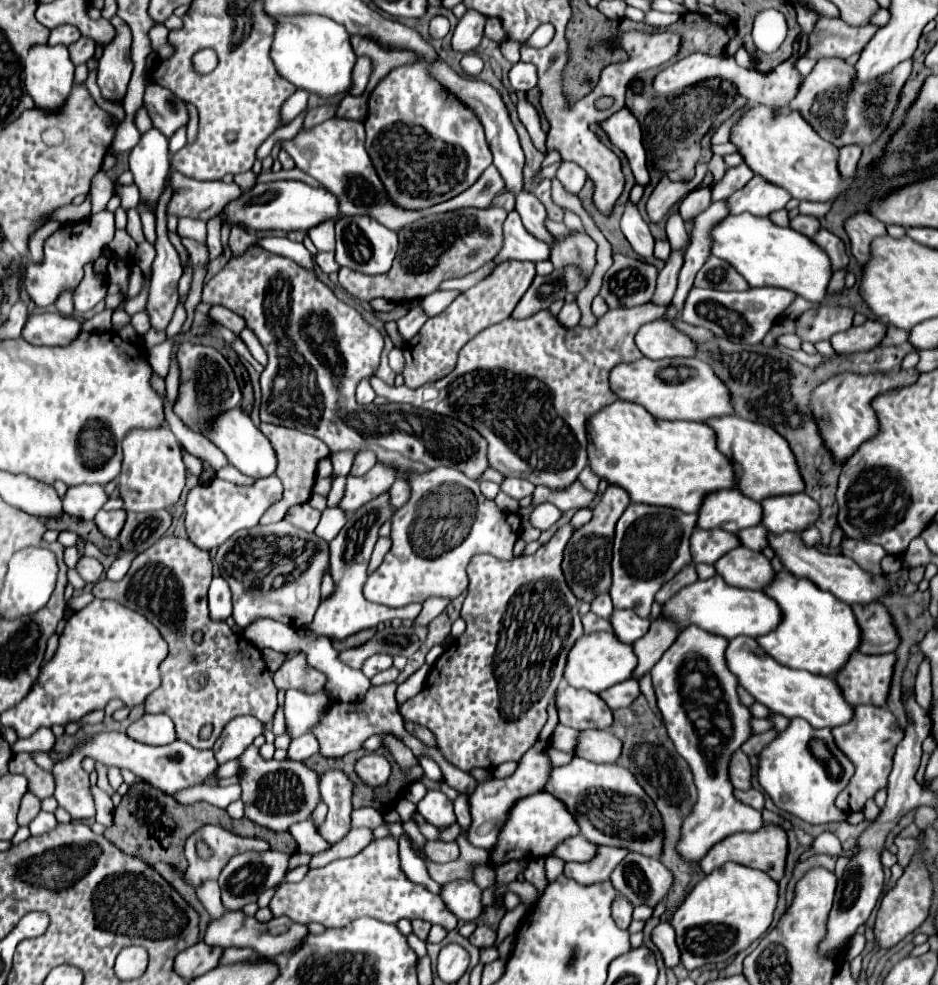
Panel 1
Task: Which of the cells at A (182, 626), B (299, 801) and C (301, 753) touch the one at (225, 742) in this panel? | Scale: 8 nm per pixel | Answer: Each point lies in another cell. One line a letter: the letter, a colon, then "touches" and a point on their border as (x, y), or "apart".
A: touches (232, 719)
B: touches (243, 751)
C: apart

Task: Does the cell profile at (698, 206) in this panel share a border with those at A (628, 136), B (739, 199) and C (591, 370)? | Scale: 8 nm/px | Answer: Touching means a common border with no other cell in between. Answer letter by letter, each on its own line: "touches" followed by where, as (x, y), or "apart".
A: apart
B: apart
C: apart

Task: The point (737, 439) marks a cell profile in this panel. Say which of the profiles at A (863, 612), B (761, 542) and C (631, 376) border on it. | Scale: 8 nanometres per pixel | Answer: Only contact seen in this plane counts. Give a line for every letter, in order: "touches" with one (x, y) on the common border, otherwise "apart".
A: apart
B: apart
C: touches (719, 417)

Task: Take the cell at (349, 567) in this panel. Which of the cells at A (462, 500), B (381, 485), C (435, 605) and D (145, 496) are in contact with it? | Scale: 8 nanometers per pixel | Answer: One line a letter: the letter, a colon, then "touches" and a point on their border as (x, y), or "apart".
A: touches (382, 603)
B: touches (367, 501)
C: touches (419, 612)
D: apart

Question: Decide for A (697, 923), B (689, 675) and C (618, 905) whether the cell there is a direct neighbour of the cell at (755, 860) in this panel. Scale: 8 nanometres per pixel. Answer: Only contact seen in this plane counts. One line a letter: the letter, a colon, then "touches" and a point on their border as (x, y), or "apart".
A: touches (745, 865)
B: touches (728, 835)
C: apart

